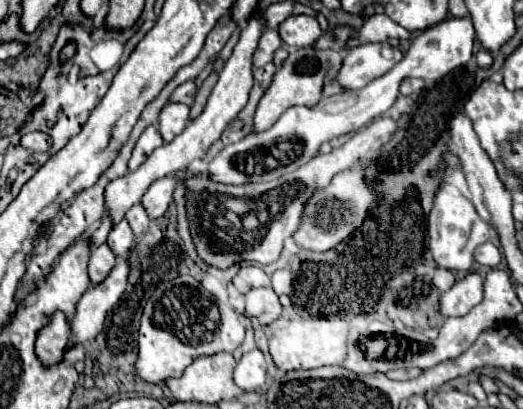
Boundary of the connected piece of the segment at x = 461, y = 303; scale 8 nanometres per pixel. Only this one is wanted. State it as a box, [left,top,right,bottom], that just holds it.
[439,273,483,317]

